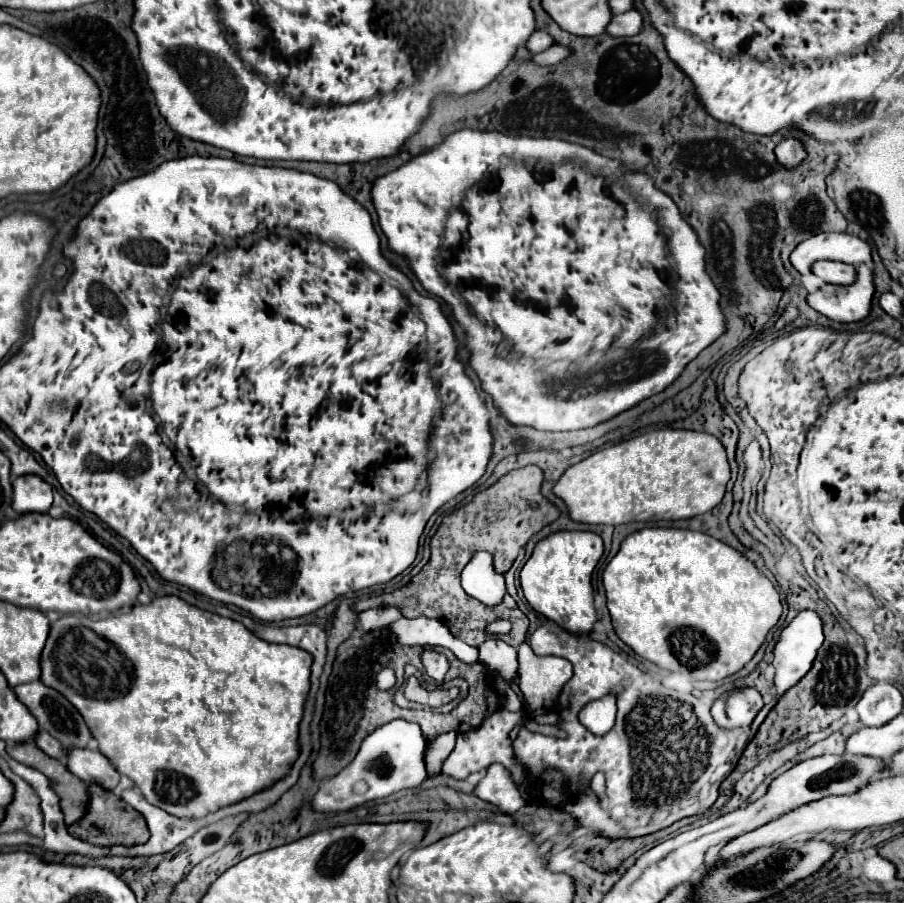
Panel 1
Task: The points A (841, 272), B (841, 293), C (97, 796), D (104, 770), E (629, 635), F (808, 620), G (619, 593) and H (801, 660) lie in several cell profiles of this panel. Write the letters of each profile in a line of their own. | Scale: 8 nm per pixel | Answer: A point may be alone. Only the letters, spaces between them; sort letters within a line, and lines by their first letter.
A
B
C
D
E G
F H

